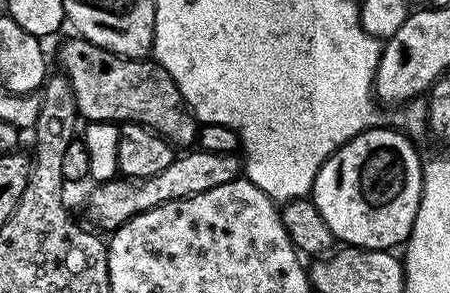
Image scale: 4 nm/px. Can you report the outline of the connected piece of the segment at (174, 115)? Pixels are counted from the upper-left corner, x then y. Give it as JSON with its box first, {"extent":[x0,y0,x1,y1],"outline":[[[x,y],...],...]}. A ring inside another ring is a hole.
{"extent":[58,37,199,149],"outline":[[[81,37],[66,39],[58,51],[58,63],[61,74],[71,83],[72,93],[75,94],[75,103],[78,114],[83,120],[91,123],[139,123],[156,134],[162,136],[175,148],[186,149],[198,138],[199,124],[191,110],[187,107],[176,81],[167,73],[157,61],[145,59],[124,59],[108,49],[100,49],[100,45],[92,45]]]}

